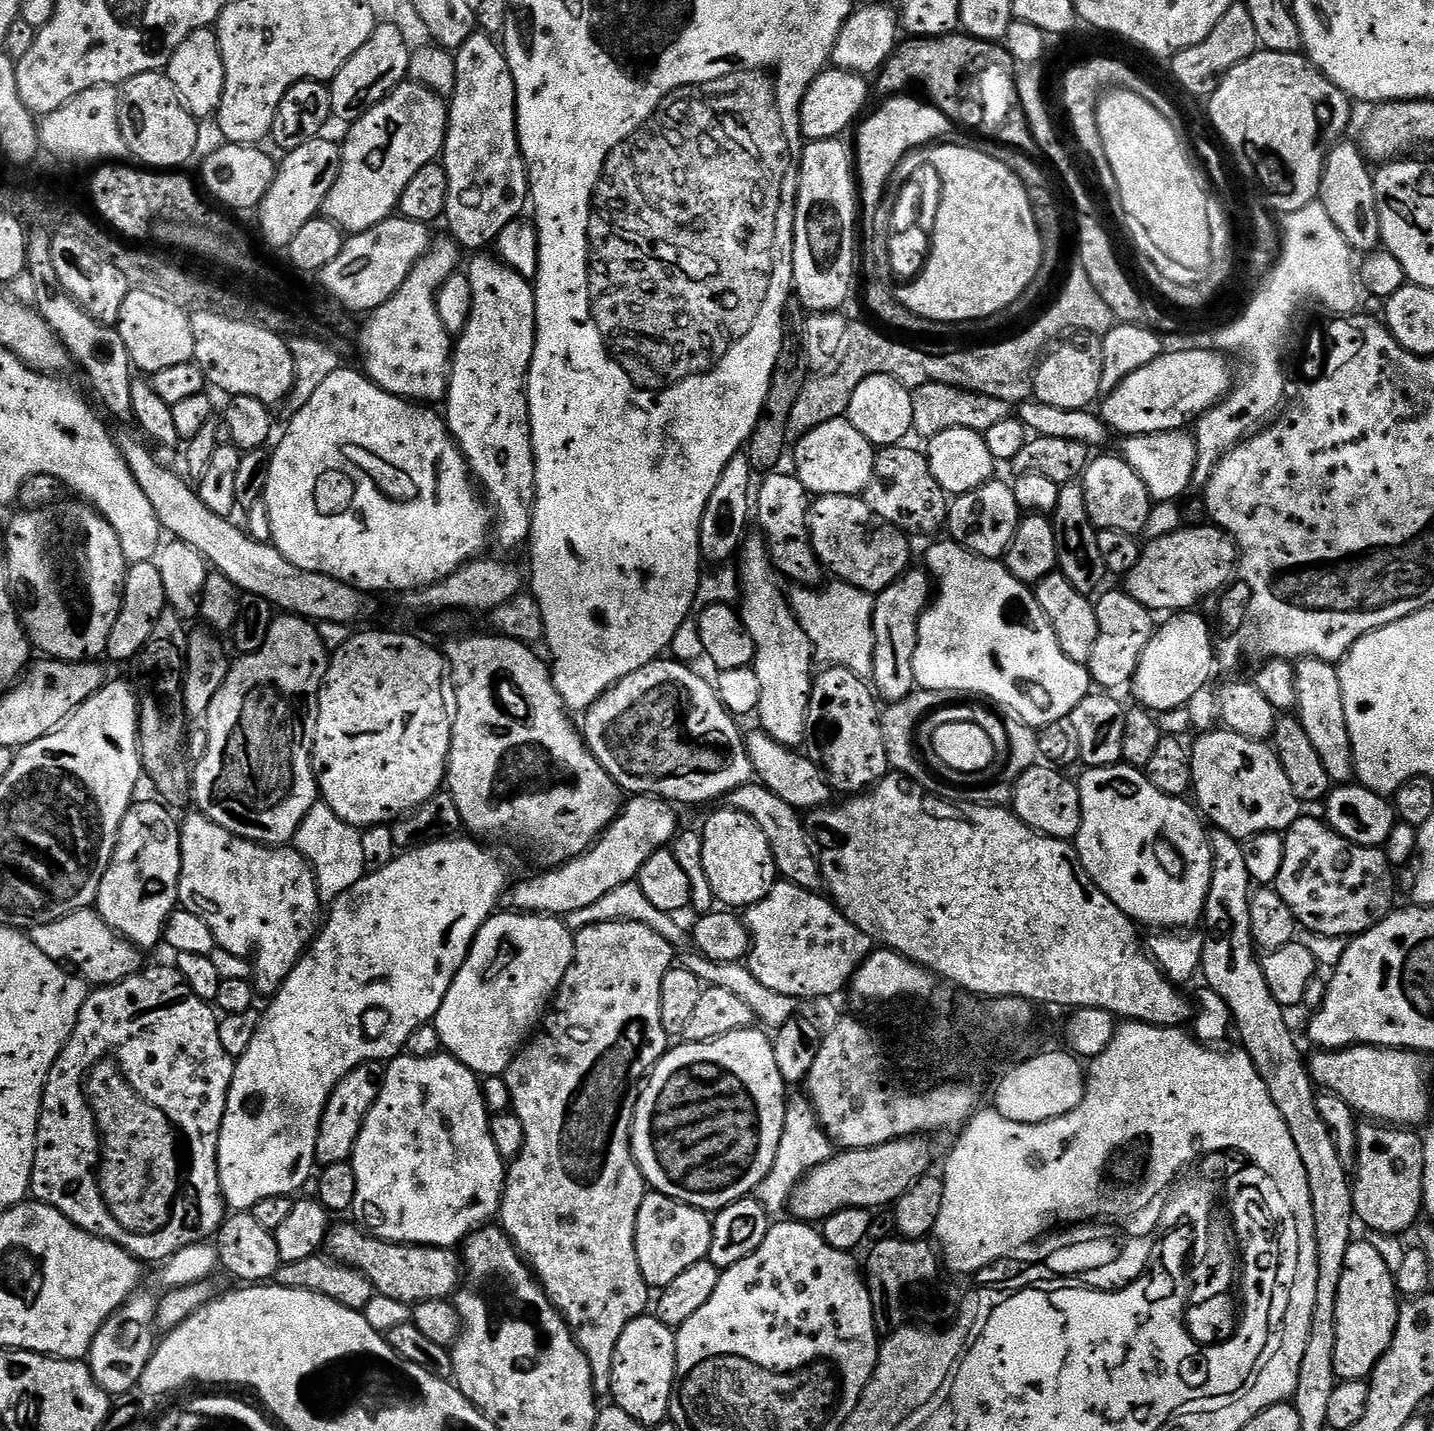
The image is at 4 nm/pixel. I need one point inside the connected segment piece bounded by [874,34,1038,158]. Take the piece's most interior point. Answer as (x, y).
(970, 80)

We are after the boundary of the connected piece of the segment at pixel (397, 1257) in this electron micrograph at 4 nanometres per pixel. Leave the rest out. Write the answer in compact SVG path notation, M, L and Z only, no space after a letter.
M352 1222L340 1224L337 1228L336 1225L329 1227L326 1252L331 1259L343 1264L345 1268L353 1268L366 1274L366 1278L370 1278L373 1289L379 1295L394 1298L409 1306L431 1300L448 1300L462 1284L462 1260L453 1249L425 1248L422 1244L392 1244L389 1240L380 1240L365 1232L363 1228Z

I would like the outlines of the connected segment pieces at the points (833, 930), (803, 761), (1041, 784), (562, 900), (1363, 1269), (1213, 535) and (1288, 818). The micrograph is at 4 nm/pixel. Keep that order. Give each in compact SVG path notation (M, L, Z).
M777 882L762 902L751 904L742 916L748 925L748 933L752 935L752 947L746 957L747 968L767 989L793 996L799 1002L815 1002L822 996L839 997L839 992L851 985L861 962L874 948L873 940L851 924L827 895L820 894L797 884Z
M763 730L755 731L749 731L744 741L750 754L752 771L759 783L797 810L819 810L833 803L834 789L819 764L815 764L807 755L787 748L785 744L774 742L774 738L767 736Z
M1037 763L1036 767L1026 770L1012 784L1011 811L1026 826L1030 826L1041 836L1049 836L1055 840L1075 841L1080 833L1082 822L1082 798L1080 786L1075 779L1063 776L1061 769L1047 763Z
M636 794L629 800L632 801L629 804L627 801L621 807L620 815L614 823L587 852L551 870L544 870L541 876L522 880L518 884L513 883L502 897L503 907L525 914L564 918L576 910L593 905L598 899L606 897L610 891L617 890L623 883L635 881L642 866L646 866L646 858L650 858L650 854L660 848L671 845L677 835L677 809L669 801L658 796Z
M1357 1239L1346 1250L1346 1262L1342 1270L1342 1282L1338 1282L1338 1302L1336 1303L1336 1329L1338 1342L1334 1342L1334 1366L1340 1380L1367 1381L1376 1369L1376 1363L1386 1354L1390 1342L1394 1338L1394 1330L1398 1322L1400 1304L1393 1269L1388 1268L1384 1256L1372 1244Z
M1184 526L1157 540L1148 540L1136 565L1127 572L1128 596L1134 598L1134 602L1142 602L1142 606L1153 613L1176 614L1193 609L1198 600L1211 592L1219 593L1233 579L1238 549L1236 541L1227 532L1215 526L1207 527Z
M1219 731L1208 732L1190 744L1192 788L1198 808L1200 803L1199 811L1209 821L1212 819L1219 831L1241 842L1264 832L1287 832L1300 819L1302 805L1286 779L1286 770L1282 770L1275 747L1262 740L1242 738L1242 734Z

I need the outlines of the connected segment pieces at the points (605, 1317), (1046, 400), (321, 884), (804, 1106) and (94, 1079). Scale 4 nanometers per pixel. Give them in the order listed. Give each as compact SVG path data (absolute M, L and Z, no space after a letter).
M626 920L588 925L575 933L574 939L576 945L572 961L566 970L564 981L560 983L560 991L551 1001L542 1020L542 1028L544 1024L544 1032L548 1036L538 1037L539 1035L537 1035L531 1042L525 1043L503 1075L512 1095L511 1111L515 1112L517 1118L522 1122L524 1145L520 1155L507 1165L504 1177L504 1197L500 1199L498 1220L515 1244L516 1249L530 1265L536 1279L544 1287L548 1299L559 1310L564 1321L568 1323L572 1339L578 1342L582 1354L586 1354L586 1362L590 1362L592 1384L596 1388L596 1395L604 1398L612 1390L614 1350L618 1350L618 1338L622 1338L622 1330L626 1330L626 1326L630 1326L630 1322L634 1318L645 1315L650 1308L650 1300L648 1304L650 1289L648 1283L642 1278L642 1270L638 1266L638 1254L636 1253L636 1223L638 1222L638 1210L646 1195L646 1185L644 1175L636 1165L636 1159L632 1153L632 1116L636 1113L636 1098L642 1081L651 1073L652 1067L664 1057L664 1053L670 1047L670 1037L662 1026L662 978L666 978L666 974L674 966L674 960L672 960L674 947L662 934L658 934L657 931L643 925L642 922Z
M1080 332L1069 335L1068 338L1065 344L1057 343L1037 363L1032 378L1032 394L1035 399L1046 406L1058 406L1058 410L1083 412L1091 409L1102 396L1100 391L1102 386L1102 339L1095 332Z
M317 802L306 818L302 818L294 837L294 847L312 868L321 901L337 900L366 875L360 833L361 829L342 822L342 818L338 818L338 814L334 814L334 810L323 802Z
M800 1094L787 1101L788 1109L784 1119L782 1138L778 1142L778 1154L774 1158L774 1166L766 1178L756 1187L754 1198L770 1214L776 1214L789 1207L796 1187L808 1173L813 1172L819 1164L825 1164L834 1155L834 1145L822 1130L815 1110L812 1109L807 1095Z
M176 967L147 968L135 972L125 980L119 980L116 984L106 984L89 991L76 1019L72 1037L65 1042L63 1050L58 1054L44 1087L36 1131L30 1196L33 1201L48 1204L58 1210L66 1218L70 1218L74 1226L89 1232L91 1236L103 1236L119 1248L124 1248L141 1262L167 1262L175 1252L211 1241L226 1219L226 1205L220 1189L218 1142L236 1066L234 1057L222 1050L222 1038L218 1038L220 1020L217 1009L209 1001L198 998L194 990L190 990L186 978Z

